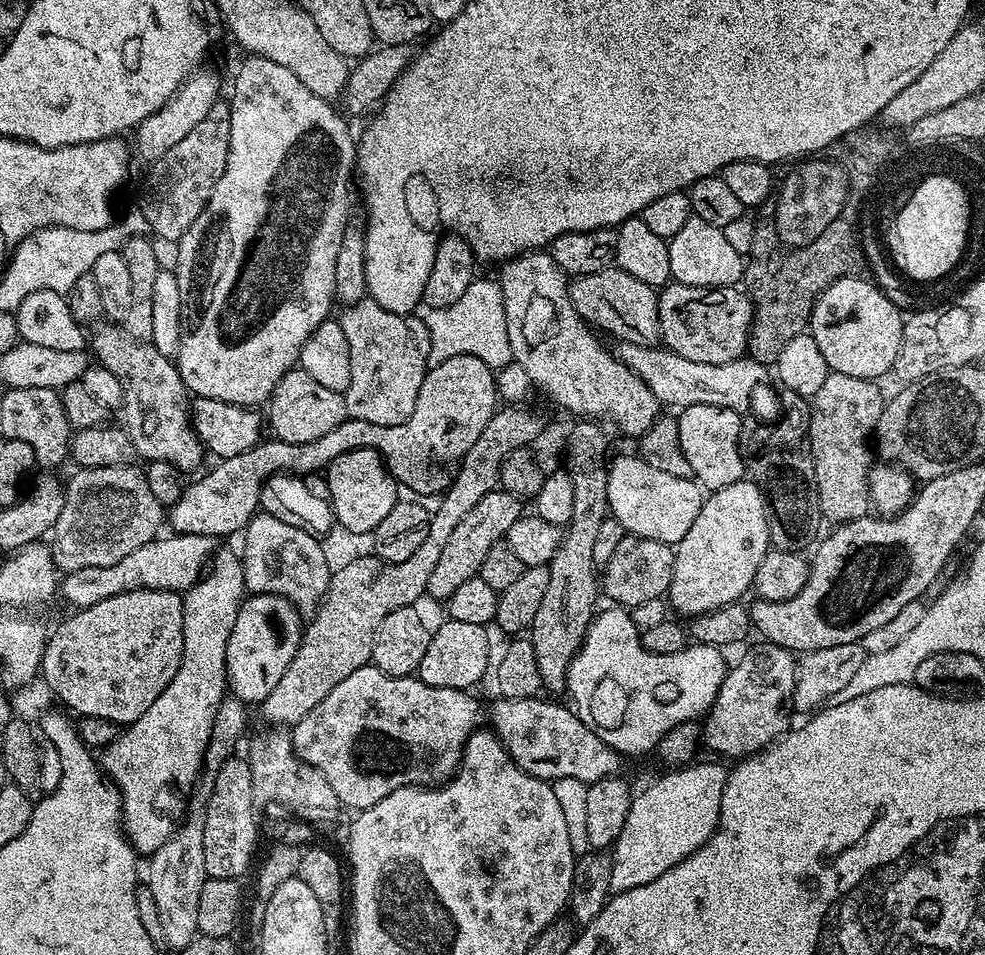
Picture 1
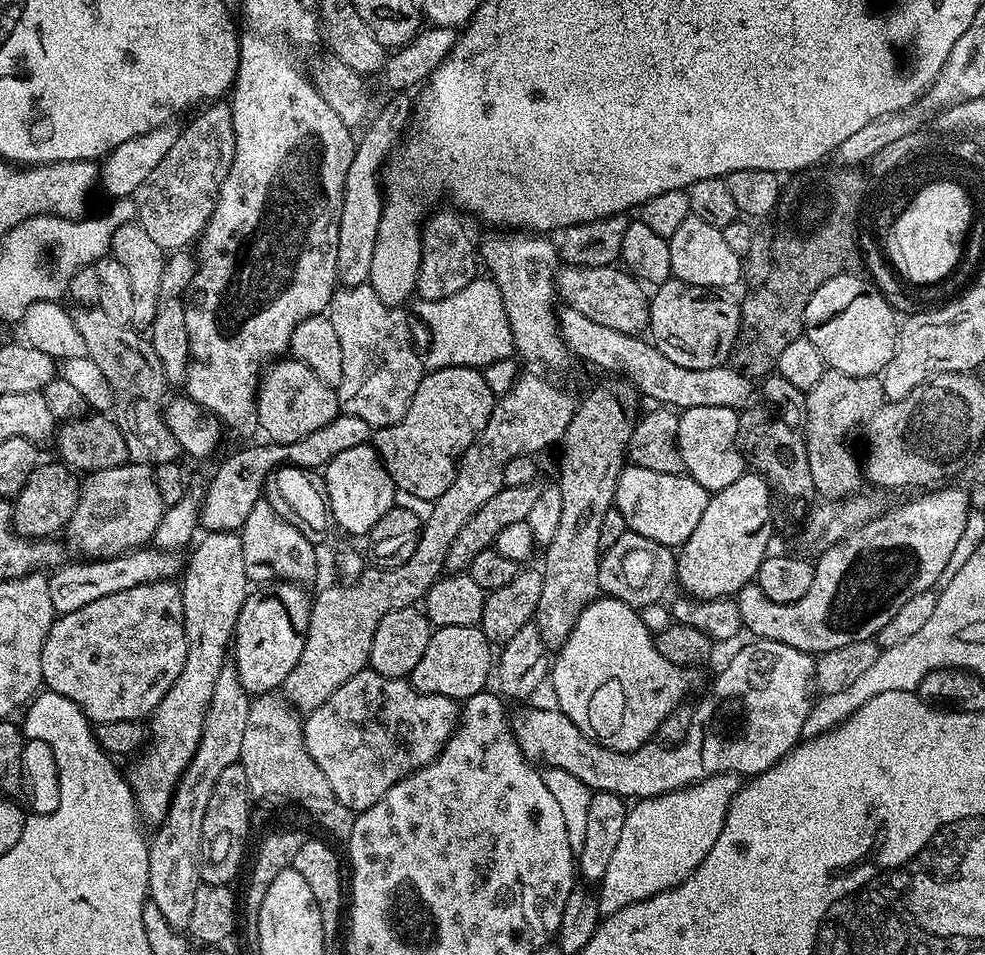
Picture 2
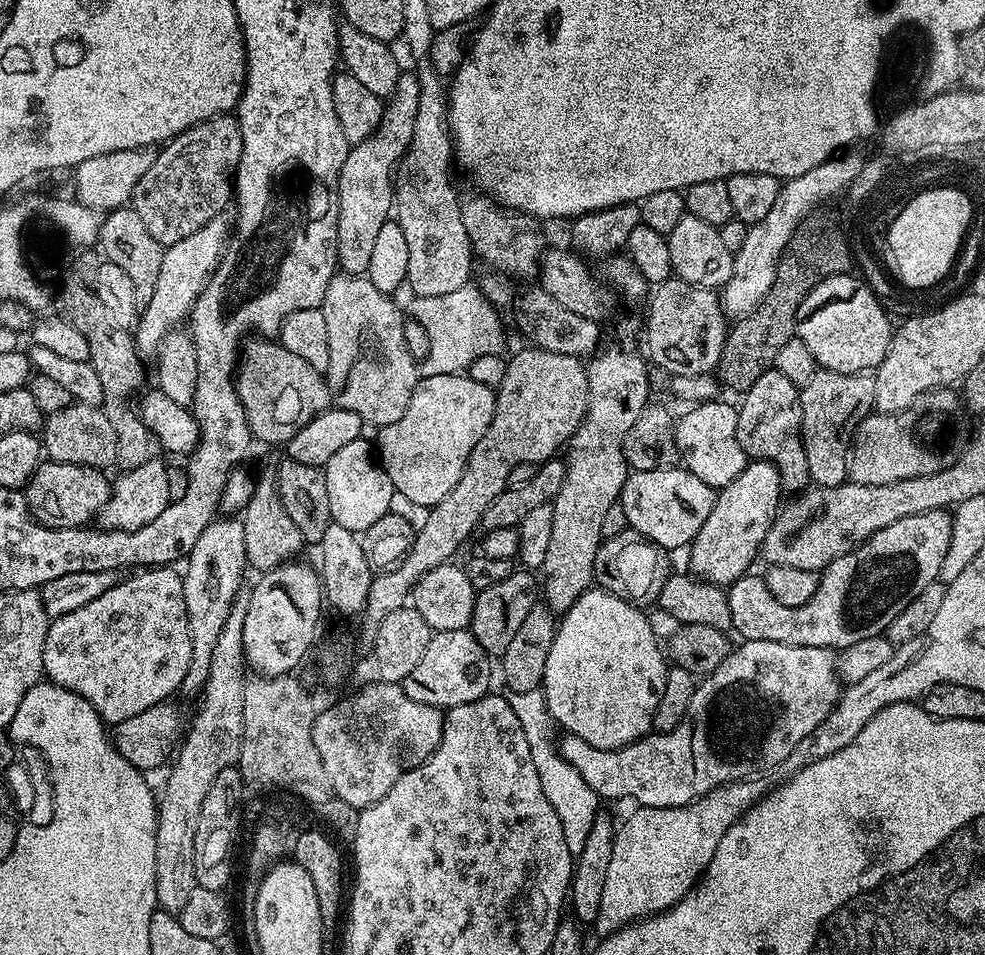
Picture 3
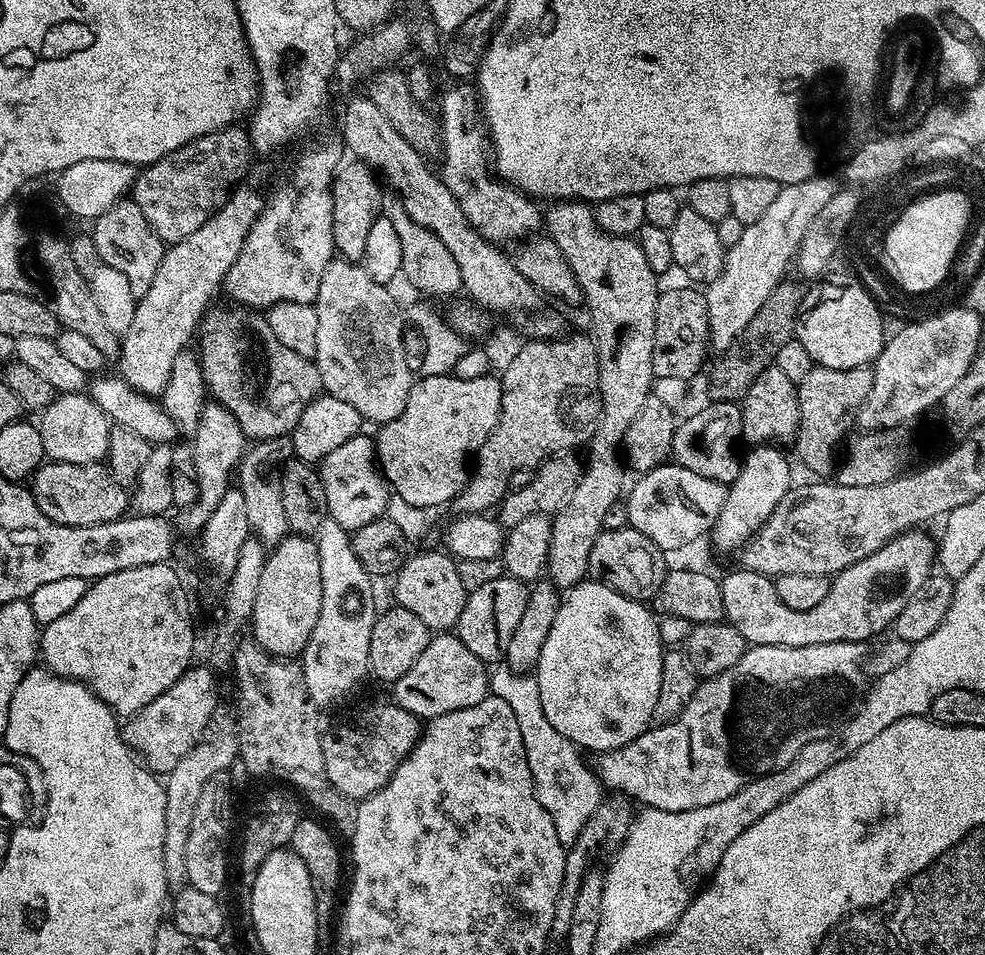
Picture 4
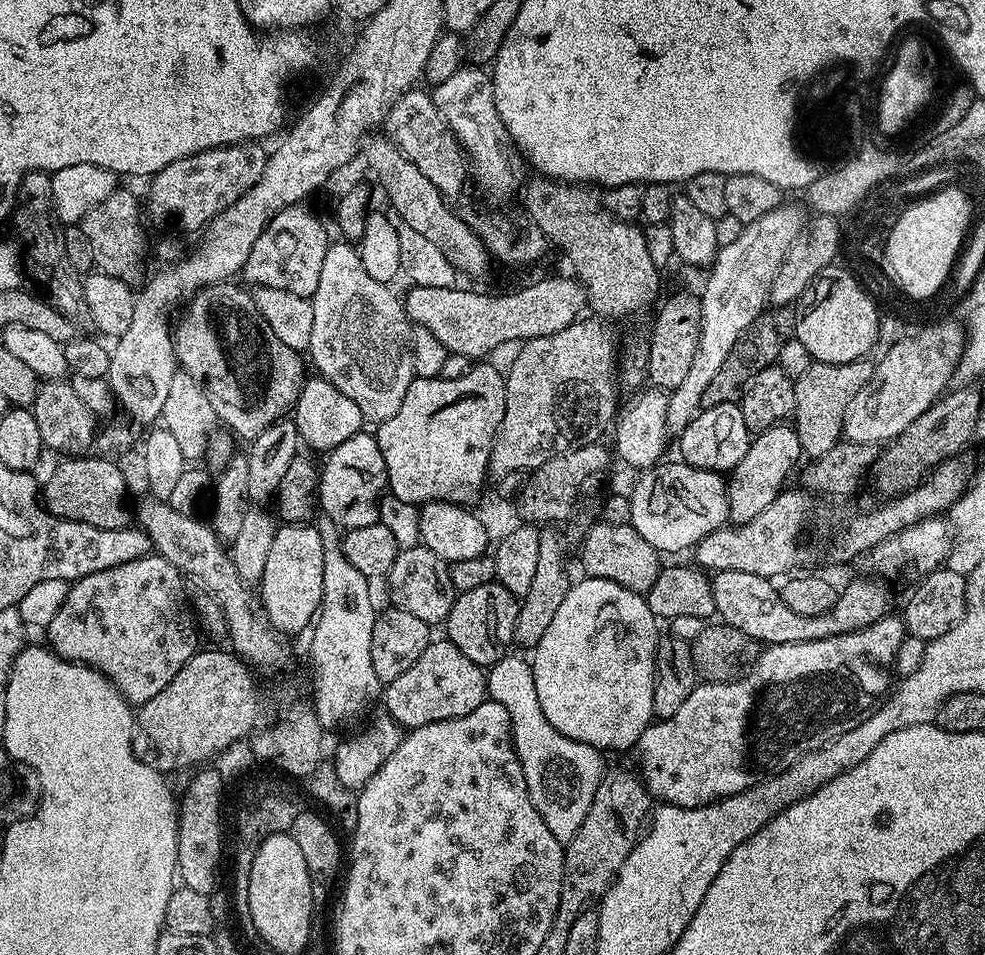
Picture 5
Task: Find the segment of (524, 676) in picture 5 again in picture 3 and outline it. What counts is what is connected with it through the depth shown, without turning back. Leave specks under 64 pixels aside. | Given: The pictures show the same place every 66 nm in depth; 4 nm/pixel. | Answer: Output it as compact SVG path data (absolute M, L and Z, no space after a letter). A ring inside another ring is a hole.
M540 688L526 690L525 692L507 693L510 706L514 714L518 714L518 722L522 722L522 730L526 734L526 743L530 745L530 758L535 772L538 774L538 782L542 782L542 794L554 806L554 814L558 814L558 822L562 822L562 835L566 838L566 846L573 858L580 853L580 848L585 845L589 821L598 812L598 797L590 786L586 786L586 778L574 770L566 758L562 758L559 747L551 740L554 721L548 713L548 707L544 701L544 694Z

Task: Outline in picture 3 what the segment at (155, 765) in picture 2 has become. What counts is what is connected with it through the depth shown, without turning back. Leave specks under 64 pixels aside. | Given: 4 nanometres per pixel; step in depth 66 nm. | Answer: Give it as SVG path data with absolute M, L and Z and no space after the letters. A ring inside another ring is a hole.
M214 518L202 530L198 542L194 542L194 550L186 557L188 569L183 569L184 593L186 594L186 614L188 629L192 635L192 661L186 670L182 688L186 693L203 693L204 683L210 674L210 657L214 650L218 633L226 622L226 614L230 614L230 606L234 598L242 590L240 579L246 573L246 538L244 522L240 518Z

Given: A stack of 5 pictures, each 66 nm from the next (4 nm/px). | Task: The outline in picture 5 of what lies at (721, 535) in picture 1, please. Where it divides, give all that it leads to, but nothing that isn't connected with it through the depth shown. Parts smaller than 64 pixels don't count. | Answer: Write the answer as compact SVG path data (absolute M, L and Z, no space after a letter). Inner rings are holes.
M791 423L775 424L765 432L755 433L754 439L746 450L746 458L738 462L738 466L732 469L726 480L729 498L728 520L733 525L738 525L750 522L750 518L758 518L758 514L762 514L762 510L766 510L766 506L770 506L770 502L774 502L774 498L778 498L778 494L784 491L789 483L788 471L791 470L792 463L798 458L801 459L801 456L798 434Z

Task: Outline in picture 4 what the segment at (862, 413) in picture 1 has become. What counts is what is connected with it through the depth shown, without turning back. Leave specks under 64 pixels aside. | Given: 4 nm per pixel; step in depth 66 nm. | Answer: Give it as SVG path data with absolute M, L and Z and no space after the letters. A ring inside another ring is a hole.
M814 366L796 390L798 398L798 430L794 437L796 456L813 472L813 477L824 478L833 471L838 460L836 447L849 435L848 427L854 424L858 413L864 407L864 399L874 386L872 368L851 368L850 370L830 370Z

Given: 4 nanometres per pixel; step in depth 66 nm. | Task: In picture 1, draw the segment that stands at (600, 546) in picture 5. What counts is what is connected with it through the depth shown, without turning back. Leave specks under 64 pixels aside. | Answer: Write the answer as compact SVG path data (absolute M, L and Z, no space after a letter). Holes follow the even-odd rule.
M626 534L608 564L602 568L602 592L609 596L613 605L625 610L639 606L642 602L650 602L654 598L667 597L668 587L674 574L674 558L676 553L673 545L652 541L648 537Z

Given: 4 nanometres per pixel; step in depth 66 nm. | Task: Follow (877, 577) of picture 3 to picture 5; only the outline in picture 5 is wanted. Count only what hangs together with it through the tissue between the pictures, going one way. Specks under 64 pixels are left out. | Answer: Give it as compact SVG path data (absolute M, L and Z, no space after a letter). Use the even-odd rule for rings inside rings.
M726 570L715 573L711 577L711 582L716 616L723 623L734 626L734 630L742 630L742 634L746 634L751 640L767 646L810 642L856 632L889 615L888 588L884 585L886 583L880 578L871 579L856 580L853 584L846 585L837 595L834 606L829 612L814 618L794 614L794 610L790 610L790 606L786 606L786 602L778 598L777 585L769 577L745 574L742 570Z

